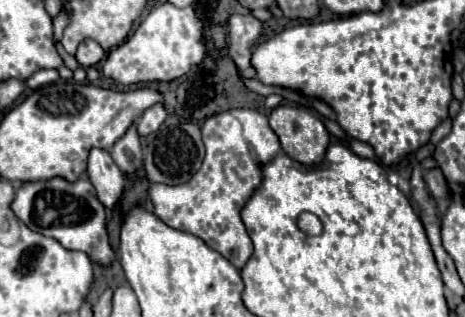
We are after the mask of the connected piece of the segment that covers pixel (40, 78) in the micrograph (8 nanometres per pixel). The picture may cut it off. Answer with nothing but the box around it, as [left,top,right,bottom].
[27,70,59,88]

